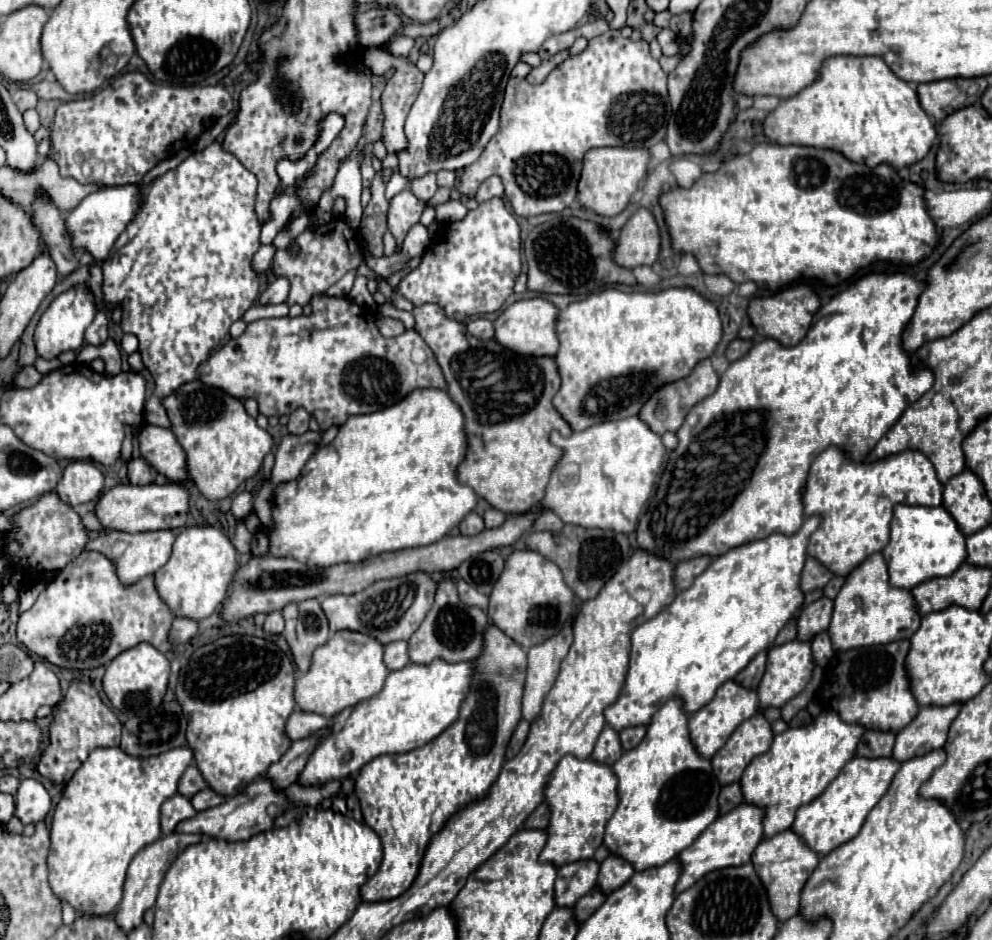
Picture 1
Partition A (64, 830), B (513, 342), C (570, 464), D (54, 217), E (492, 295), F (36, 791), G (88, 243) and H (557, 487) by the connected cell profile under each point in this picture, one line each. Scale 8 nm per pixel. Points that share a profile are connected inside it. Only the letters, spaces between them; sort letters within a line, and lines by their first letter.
A
B
C H
D
E
F
G

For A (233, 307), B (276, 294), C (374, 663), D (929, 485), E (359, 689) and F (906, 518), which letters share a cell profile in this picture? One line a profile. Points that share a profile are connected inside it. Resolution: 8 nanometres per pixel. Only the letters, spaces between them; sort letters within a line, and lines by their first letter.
A
B
C E
D
F

